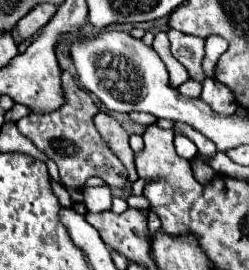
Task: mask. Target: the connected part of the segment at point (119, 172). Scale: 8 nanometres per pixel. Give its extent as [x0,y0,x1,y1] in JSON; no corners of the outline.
[16,71,126,191]

